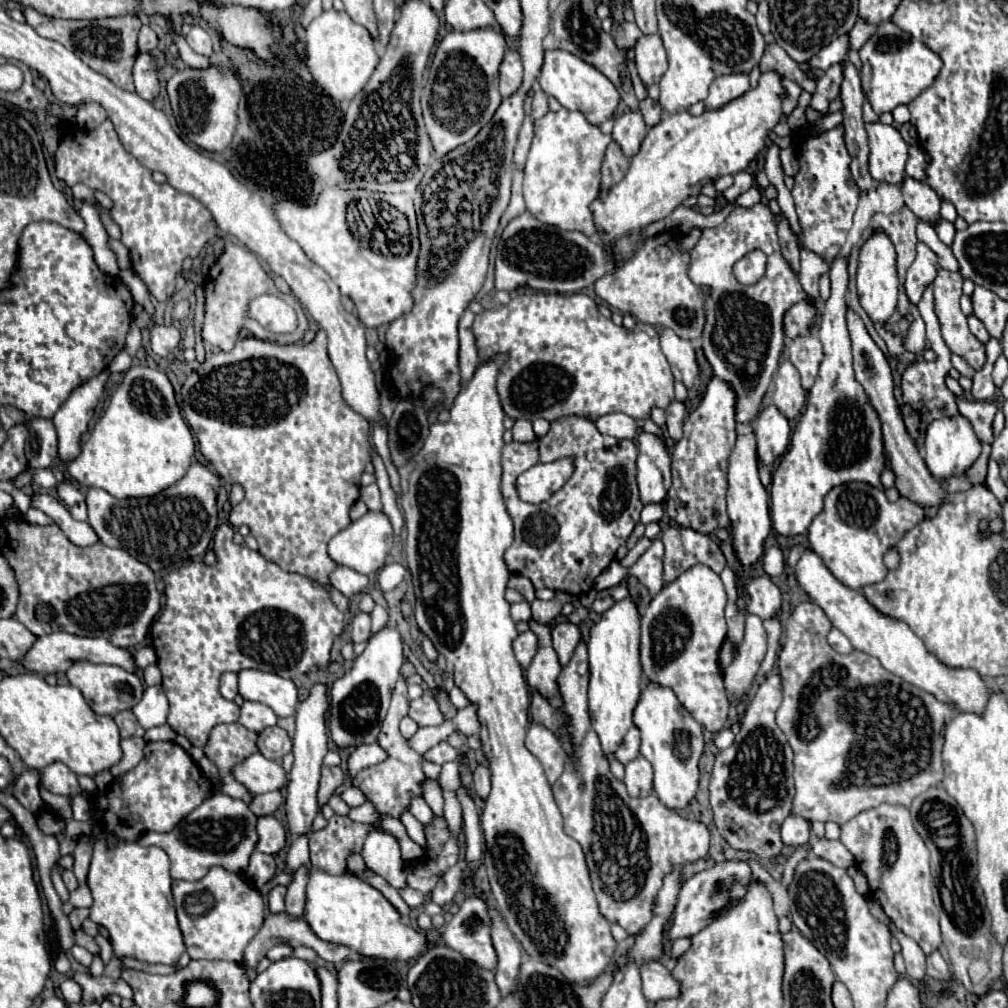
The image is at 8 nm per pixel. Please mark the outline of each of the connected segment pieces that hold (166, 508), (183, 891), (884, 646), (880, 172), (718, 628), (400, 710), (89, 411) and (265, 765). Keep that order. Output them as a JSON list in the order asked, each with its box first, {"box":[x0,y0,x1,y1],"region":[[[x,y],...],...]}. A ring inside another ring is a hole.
[{"box":[87,461,219,573],"region":[[[193,461],[183,479],[165,491],[143,499],[117,499],[103,489],[87,491],[89,525],[107,547],[125,549],[129,555],[151,567],[155,573],[185,561],[201,559],[217,529],[217,489],[219,477],[199,461]]]},{"box":[173,867,265,963],"region":[[[211,867],[197,883],[173,881],[173,899],[191,959],[223,959],[241,963],[245,945],[257,935],[265,921],[265,903],[259,891],[249,885],[245,877],[223,867]]]},{"box":[795,547,991,713],"region":[[[809,547],[803,549],[801,559],[795,565],[795,575],[799,585],[807,591],[807,595],[825,611],[829,621],[835,629],[839,629],[857,651],[873,655],[881,661],[881,665],[895,673],[897,677],[905,679],[907,683],[935,695],[939,701],[949,703],[957,711],[973,711],[983,713],[991,687],[981,679],[981,675],[973,669],[955,669],[943,665],[933,653],[927,651],[923,641],[909,629],[907,623],[895,621],[895,617],[887,617],[879,613],[861,591],[853,591],[843,585],[825,565],[823,559],[811,551]]]},{"box":[867,123,909,185],"region":[[[867,123],[869,137],[869,173],[875,181],[899,185],[905,177],[909,145],[893,125]]]},{"box":[641,565,729,733],"region":[[[693,565],[673,583],[667,583],[649,603],[641,619],[641,667],[643,675],[657,685],[673,689],[679,703],[703,725],[717,733],[725,727],[729,701],[719,669],[719,649],[727,637],[723,609],[727,595],[715,571]]]},{"box":[351,679,425,817],"region":[[[399,679],[395,689],[393,689],[391,707],[389,707],[389,713],[381,725],[381,733],[379,733],[379,741],[377,741],[387,751],[389,757],[379,765],[371,765],[371,767],[359,771],[351,779],[351,785],[361,789],[365,793],[365,797],[377,807],[379,813],[387,813],[393,817],[399,817],[409,807],[409,799],[413,795],[421,795],[419,783],[425,779],[425,775],[421,771],[421,757],[407,745],[407,739],[403,739],[399,733],[399,721],[407,715],[407,709],[409,709],[407,681]]]},{"box":[53,371,109,463],"region":[[[101,371],[99,375],[91,377],[89,381],[81,383],[77,389],[71,391],[67,401],[59,407],[53,415],[53,425],[59,437],[59,457],[69,463],[79,455],[79,441],[81,435],[87,431],[87,425],[93,417],[95,405],[103,395],[103,387],[109,379],[109,371]]]},{"box":[231,753,287,793],"region":[[[253,753],[251,757],[239,761],[239,765],[231,769],[231,775],[251,793],[283,789],[287,783],[283,767],[271,759],[265,759],[261,753]]]}]

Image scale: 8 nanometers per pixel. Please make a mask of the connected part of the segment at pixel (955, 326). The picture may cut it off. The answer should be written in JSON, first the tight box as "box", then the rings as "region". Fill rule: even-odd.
{"box":[933,269,985,371],"region":[[[939,269],[933,281],[935,287],[935,313],[941,323],[941,335],[951,353],[963,357],[975,371],[985,363],[985,347],[971,335],[967,317],[959,309],[963,277],[947,269]]]}

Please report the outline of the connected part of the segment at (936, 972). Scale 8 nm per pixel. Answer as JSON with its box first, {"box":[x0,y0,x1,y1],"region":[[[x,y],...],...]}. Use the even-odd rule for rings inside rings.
{"box":[927,951,953,983],"region":[[[939,951],[927,955],[927,975],[933,977],[933,979],[937,979],[937,981],[941,981],[941,983],[951,981],[951,977],[953,977],[953,975],[951,975],[951,969],[949,969],[949,965],[943,961],[943,957],[941,957]]]}

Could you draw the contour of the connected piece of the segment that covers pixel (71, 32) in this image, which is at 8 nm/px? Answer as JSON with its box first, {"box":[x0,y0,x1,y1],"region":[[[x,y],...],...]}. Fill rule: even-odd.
{"box":[23,9,141,91],"region":[[[35,9],[23,11],[27,23],[45,39],[59,41],[63,47],[71,49],[83,63],[87,63],[93,71],[105,75],[111,79],[119,89],[135,91],[133,85],[133,65],[139,55],[137,47],[137,35],[141,29],[141,21],[135,15],[125,17],[111,17],[111,19],[97,19],[97,21],[65,21],[65,19],[53,19],[47,15],[37,13]]]}

